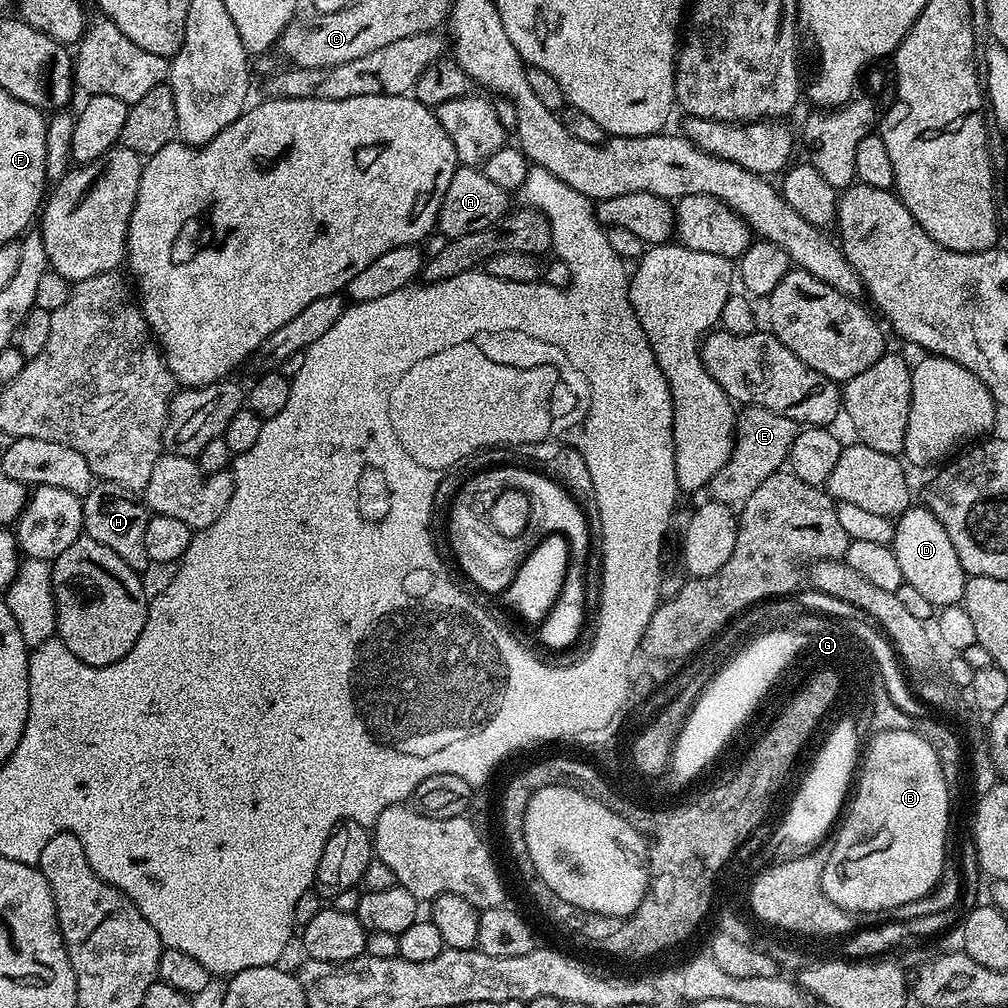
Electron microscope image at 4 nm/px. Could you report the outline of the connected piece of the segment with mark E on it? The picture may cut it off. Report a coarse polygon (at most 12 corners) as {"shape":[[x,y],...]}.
{"shape":[[755,406],[738,416],[730,458],[709,482],[744,504],[785,467],[798,425]]}

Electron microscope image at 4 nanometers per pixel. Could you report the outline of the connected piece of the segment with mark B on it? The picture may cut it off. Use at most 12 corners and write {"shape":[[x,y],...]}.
{"shape":[[877,732],[820,878],[855,914],[940,880],[950,801],[934,746]]}

